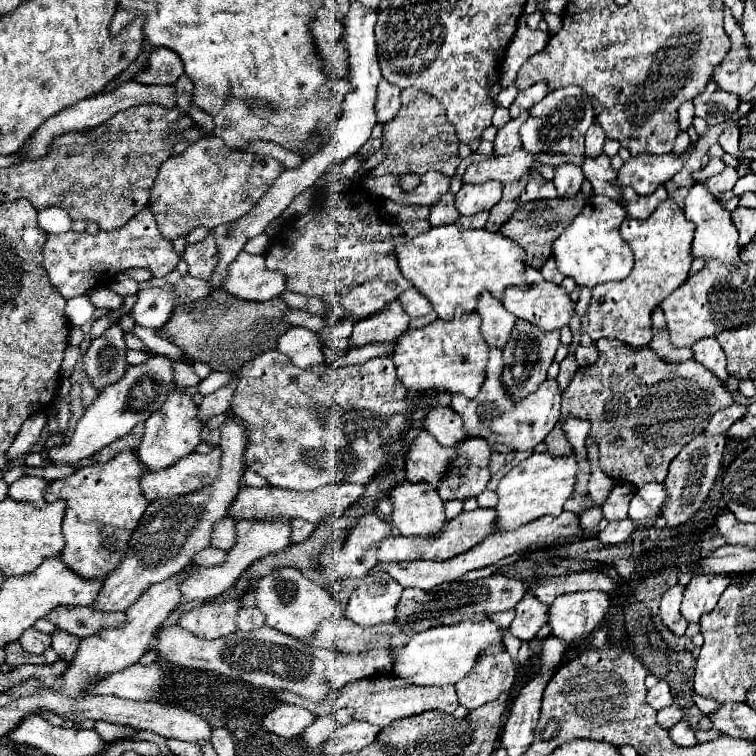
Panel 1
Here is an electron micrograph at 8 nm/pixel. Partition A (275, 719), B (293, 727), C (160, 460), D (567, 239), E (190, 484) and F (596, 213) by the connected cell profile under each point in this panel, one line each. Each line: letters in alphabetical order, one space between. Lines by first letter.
A B
C
D F
E

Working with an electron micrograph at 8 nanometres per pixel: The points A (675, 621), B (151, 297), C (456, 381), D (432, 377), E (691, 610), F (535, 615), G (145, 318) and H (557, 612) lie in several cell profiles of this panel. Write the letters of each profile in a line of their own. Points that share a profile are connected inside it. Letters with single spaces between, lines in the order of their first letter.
A
B G
C D
E
F
H

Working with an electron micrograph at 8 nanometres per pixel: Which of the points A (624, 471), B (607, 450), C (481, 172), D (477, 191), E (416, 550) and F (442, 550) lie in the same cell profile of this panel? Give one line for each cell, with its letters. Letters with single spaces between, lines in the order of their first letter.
A B
C
D
E F

